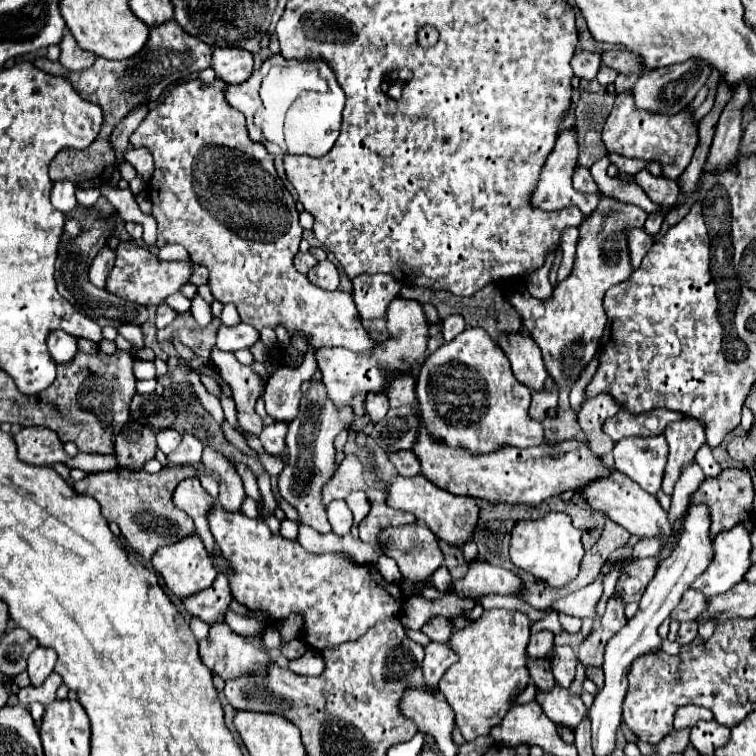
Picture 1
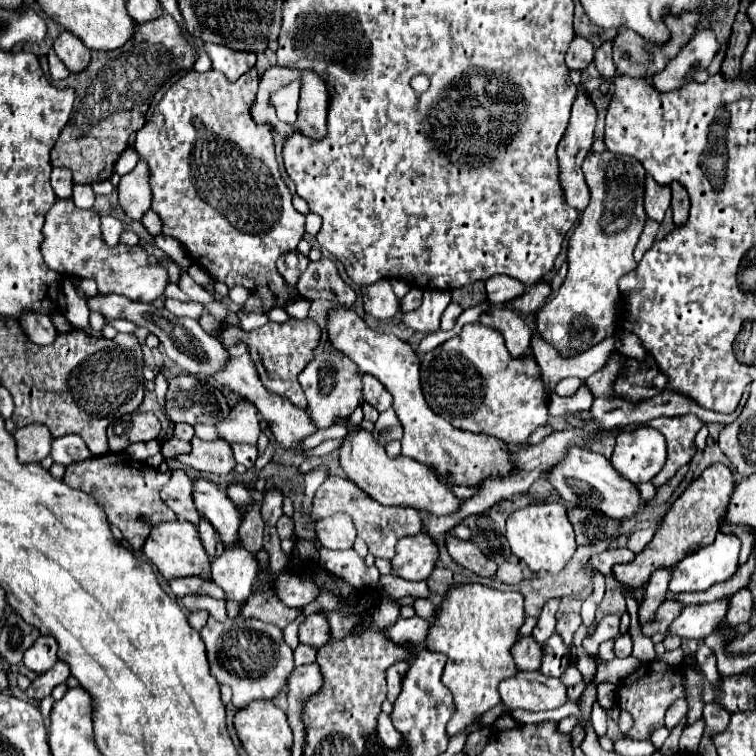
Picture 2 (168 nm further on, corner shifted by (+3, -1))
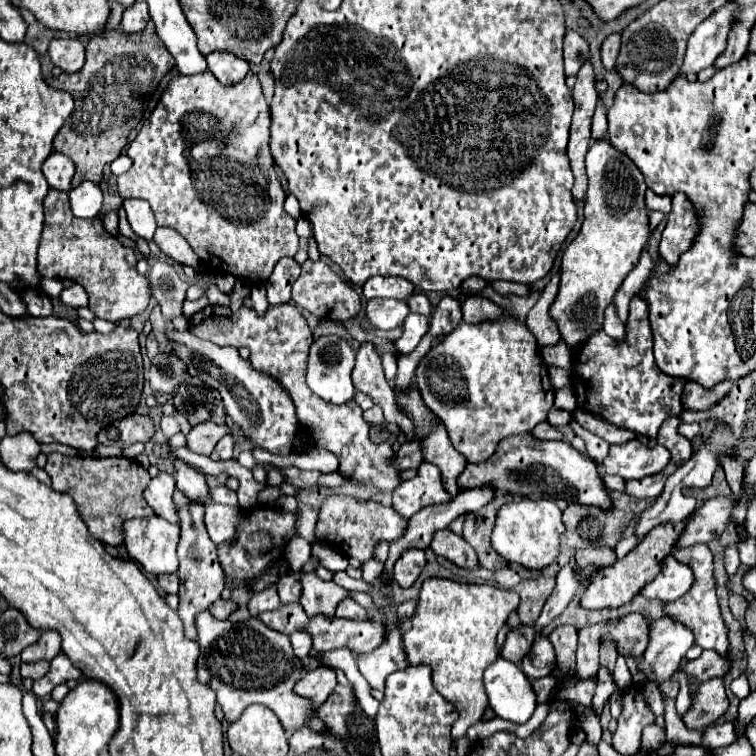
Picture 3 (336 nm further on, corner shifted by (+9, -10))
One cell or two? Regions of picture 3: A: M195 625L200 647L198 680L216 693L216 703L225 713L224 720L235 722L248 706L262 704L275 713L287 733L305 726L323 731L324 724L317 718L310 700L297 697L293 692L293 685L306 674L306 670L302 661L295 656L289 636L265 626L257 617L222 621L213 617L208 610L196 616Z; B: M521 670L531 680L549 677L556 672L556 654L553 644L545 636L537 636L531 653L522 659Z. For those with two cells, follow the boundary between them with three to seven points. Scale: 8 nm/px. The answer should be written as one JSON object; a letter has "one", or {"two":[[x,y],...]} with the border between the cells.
{"A":"one","B":"one"}

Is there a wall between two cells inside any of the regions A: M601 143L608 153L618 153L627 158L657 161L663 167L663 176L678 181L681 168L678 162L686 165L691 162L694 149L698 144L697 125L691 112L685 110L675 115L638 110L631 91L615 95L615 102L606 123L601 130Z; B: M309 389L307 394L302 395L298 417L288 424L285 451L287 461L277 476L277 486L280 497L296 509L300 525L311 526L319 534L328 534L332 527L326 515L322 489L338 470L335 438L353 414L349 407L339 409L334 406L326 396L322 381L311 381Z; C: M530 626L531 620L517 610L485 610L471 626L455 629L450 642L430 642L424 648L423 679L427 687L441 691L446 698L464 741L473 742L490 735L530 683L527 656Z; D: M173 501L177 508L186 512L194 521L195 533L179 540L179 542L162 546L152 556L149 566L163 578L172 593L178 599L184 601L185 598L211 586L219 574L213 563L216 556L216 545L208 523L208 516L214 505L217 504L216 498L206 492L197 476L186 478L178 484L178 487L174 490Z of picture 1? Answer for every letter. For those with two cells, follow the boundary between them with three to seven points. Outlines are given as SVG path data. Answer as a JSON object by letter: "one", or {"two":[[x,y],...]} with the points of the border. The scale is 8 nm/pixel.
{"A":"one","B":"one","C":{"two":[[448,643],[458,658],[438,680],[438,689]]},"D":{"two":[[196,532],[205,550],[213,558]]}}

